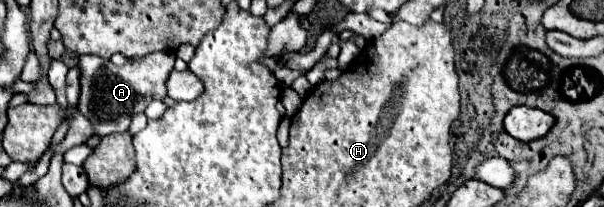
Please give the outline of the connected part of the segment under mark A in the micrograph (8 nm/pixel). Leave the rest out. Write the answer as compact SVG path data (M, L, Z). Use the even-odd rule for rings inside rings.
M173 51L163 53L151 53L141 59L129 59L125 67L113 65L109 59L97 57L97 55L81 55L79 57L79 71L81 71L81 95L77 109L91 121L95 135L111 135L111 133L123 133L129 129L131 117L135 113L145 111L147 103L151 99L163 99L167 89L165 81L171 73L175 63Z

